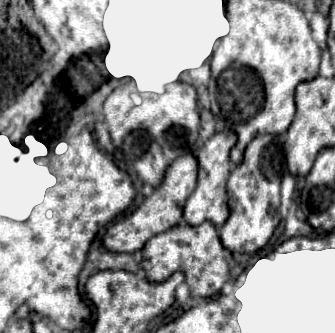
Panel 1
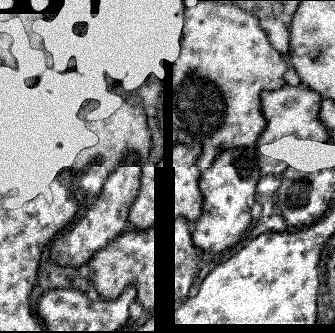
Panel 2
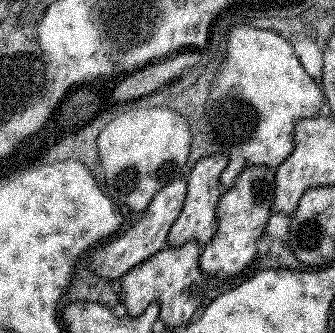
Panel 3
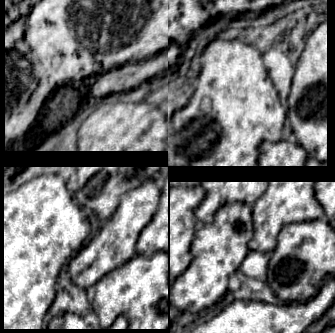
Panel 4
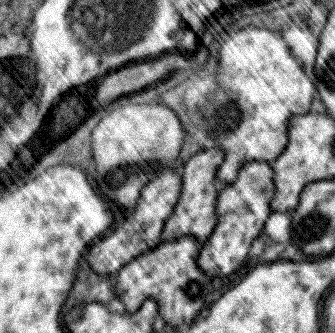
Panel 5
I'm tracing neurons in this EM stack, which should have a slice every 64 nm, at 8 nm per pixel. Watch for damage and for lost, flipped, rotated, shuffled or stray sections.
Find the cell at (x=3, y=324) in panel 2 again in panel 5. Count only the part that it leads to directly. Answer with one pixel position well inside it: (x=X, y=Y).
(x=8, y=269)

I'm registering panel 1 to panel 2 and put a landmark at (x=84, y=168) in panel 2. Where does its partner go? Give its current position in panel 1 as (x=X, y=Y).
(x=138, y=152)

